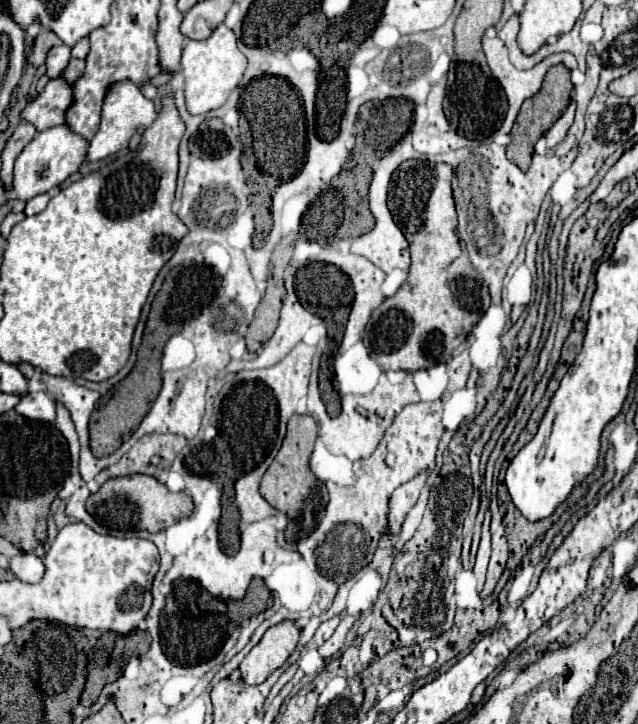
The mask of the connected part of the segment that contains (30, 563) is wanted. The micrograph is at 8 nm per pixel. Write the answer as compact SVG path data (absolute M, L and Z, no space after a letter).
M18 554L10 560L10 570L20 582L34 584L42 578L44 564L42 558L38 558L36 554Z

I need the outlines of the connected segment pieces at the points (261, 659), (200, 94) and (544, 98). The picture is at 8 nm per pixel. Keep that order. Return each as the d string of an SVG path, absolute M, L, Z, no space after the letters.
M284 620L276 626L270 626L262 640L248 652L240 664L240 676L246 684L262 684L276 668L280 668L298 644L300 630L294 622Z
M220 24L206 40L190 40L182 52L182 76L184 76L184 94L188 112L206 114L214 108L220 108L230 96L230 92L238 86L244 72L246 72L246 56L238 50L234 32L224 24Z
M556 64L548 70L546 74L546 80L542 84L542 90L538 92L536 98L528 98L522 108L520 108L520 114L512 126L512 142L508 144L508 158L518 164L522 170L526 170L530 166L530 156L532 156L532 150L534 150L534 144L536 140L556 122L556 118L560 118L562 110L568 106L570 102L570 90L572 90L572 82L570 82L570 70L564 66L564 64Z

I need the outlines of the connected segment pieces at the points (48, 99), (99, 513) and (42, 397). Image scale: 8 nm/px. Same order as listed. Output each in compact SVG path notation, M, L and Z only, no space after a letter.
M50 80L40 96L26 104L20 116L38 132L64 124L64 112L72 104L72 88L66 80Z
M130 474L124 478L110 478L106 480L96 494L90 494L90 500L86 500L88 514L104 528L112 532L134 532L134 530L148 530L148 532L160 532L174 522L186 518L192 514L194 504L192 498L184 492L170 492L164 484L160 484L156 478L146 474Z
M46 392L22 396L22 400L16 404L14 410L30 420L40 420L40 422L54 422L56 418L56 404L48 398Z

